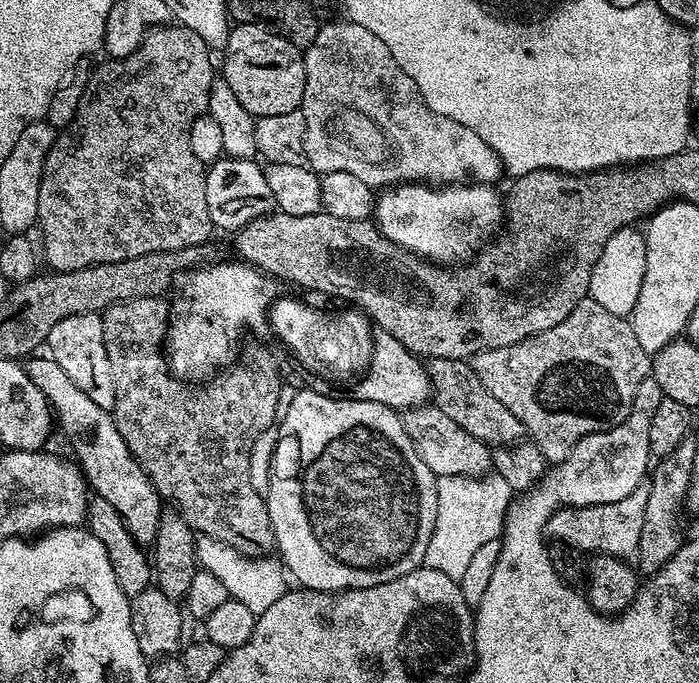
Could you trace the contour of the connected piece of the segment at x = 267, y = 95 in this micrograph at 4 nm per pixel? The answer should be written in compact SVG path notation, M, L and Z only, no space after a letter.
M236 24L229 31L228 44L222 49L222 56L222 78L252 116L290 114L299 109L306 90L304 54L285 36L279 36L261 24Z

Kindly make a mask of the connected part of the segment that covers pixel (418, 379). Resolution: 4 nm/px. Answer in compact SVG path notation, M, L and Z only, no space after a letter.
M375 327L372 338L372 361L369 362L368 371L355 381L355 399L381 404L393 410L421 407L427 401L424 399L432 396L432 381L428 378L427 367L421 363L415 352L402 346L389 331Z

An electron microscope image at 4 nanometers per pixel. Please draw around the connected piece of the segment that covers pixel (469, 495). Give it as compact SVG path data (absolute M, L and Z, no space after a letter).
M497 474L478 476L442 476L436 481L438 514L430 546L424 555L424 564L442 570L457 582L466 574L471 556L485 542L497 539L503 533L504 520L514 499L510 483Z

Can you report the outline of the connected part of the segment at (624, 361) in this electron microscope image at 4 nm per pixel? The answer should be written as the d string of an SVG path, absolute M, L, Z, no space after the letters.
M591 298L580 300L578 306L574 306L574 310L570 310L568 317L562 322L558 322L558 326L550 326L550 330L542 330L522 342L514 342L514 346L488 348L485 352L479 352L477 356L471 357L470 363L472 369L478 374L478 378L482 378L482 386L486 386L486 390L490 390L490 394L494 394L494 398L498 398L498 402L502 402L502 406L506 406L506 410L510 410L510 414L514 414L514 418L518 418L518 422L522 422L531 443L540 448L545 461L548 462L565 460L573 446L582 438L586 438L595 432L604 432L608 428L622 424L626 417L632 413L632 403L641 382L649 379L652 371L652 356L638 342L638 337L632 329L631 323L625 317L612 314Z

